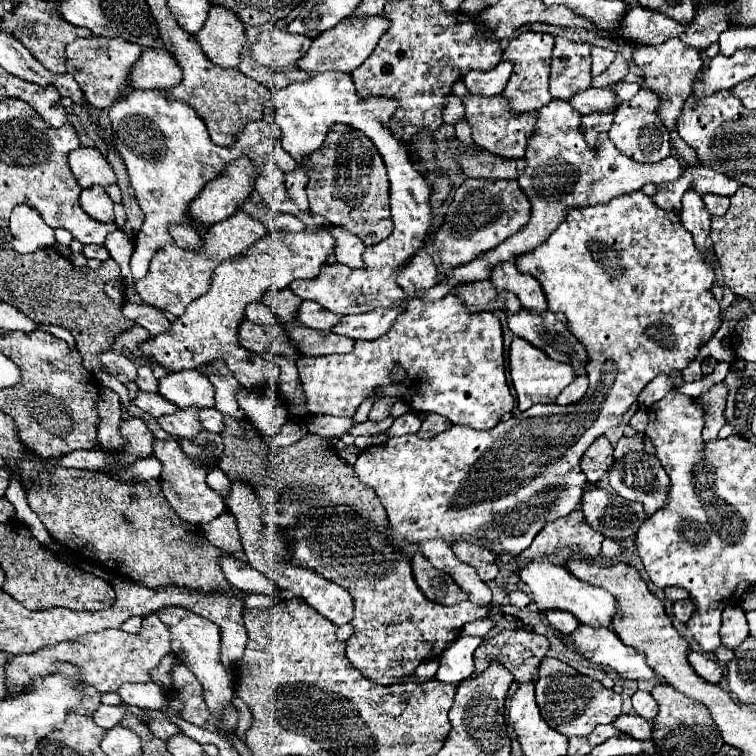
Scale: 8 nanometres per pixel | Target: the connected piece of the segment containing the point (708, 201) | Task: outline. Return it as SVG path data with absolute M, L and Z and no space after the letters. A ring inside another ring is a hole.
M705 194L705 196L703 196L703 202L705 202L709 214L715 214L715 216L723 216L723 214L729 210L729 198L727 198L727 196Z

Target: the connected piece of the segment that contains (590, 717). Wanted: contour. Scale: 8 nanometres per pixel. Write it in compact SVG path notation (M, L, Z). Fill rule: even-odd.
M543 658L539 664L535 696L543 720L567 738L587 736L597 724L611 724L621 714L623 704L619 694L605 688L601 682L579 674L575 668L557 658Z

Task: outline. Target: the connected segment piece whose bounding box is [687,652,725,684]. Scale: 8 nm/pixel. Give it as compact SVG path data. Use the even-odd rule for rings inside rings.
M689 652L687 654L687 660L691 664L691 668L707 682L711 684L717 684L721 680L721 674L723 674L723 668L725 664L719 664L717 660L709 660L707 656L699 654L699 652Z

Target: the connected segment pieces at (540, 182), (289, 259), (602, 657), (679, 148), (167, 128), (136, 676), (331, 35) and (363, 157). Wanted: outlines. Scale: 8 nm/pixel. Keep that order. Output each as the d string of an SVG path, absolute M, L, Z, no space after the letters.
M551 100L547 106L543 106L539 110L535 132L527 140L527 150L525 150L527 166L525 166L523 174L517 178L519 188L525 192L525 196L531 204L531 218L529 218L527 226L523 226L511 238L503 240L493 250L487 250L487 254L481 254L479 258L475 258L475 262L469 262L467 266L459 266L459 270L451 270L449 276L445 276L433 288L409 294L405 300L401 300L389 308L375 308L365 314L343 316L339 320L339 324L335 326L335 330L331 330L331 332L353 338L353 340L379 338L393 328L393 324L397 322L399 314L403 314L409 300L417 298L417 300L425 300L425 302L435 302L435 300L445 298L459 284L487 280L491 276L491 270L497 264L515 262L521 254L527 254L527 252L535 250L539 244L543 244L551 236L551 232L565 220L565 216L571 208L587 208L587 206L607 204L617 196L641 190L643 184L673 182L675 178L679 178L683 174L683 166L673 156L669 156L661 162L655 162L655 164L633 162L631 158L623 156L613 146L607 132L601 132L597 138L597 146L591 148L585 140L585 130L581 126L581 120L583 120L583 114L577 112L567 100Z
M319 226L317 230L301 232L269 232L243 254L223 260L211 276L211 288L207 294L191 302L183 316L179 316L165 334L147 340L141 350L151 360L169 368L171 372L185 368L199 368L215 358L223 360L233 376L247 388L277 384L279 366L263 356L251 354L241 348L237 340L237 328L245 318L245 306L251 302L261 302L267 290L283 290L297 278L317 278L329 254L335 250L335 238L331 230Z
M579 626L567 642L573 644L593 664L613 668L625 680L653 680L655 672L645 664L645 658L635 650L625 646L613 630Z
M669 38L667 42L659 44L659 46L637 46L633 50L633 62L643 70L643 78L645 78L645 86L651 90L659 90L659 94L663 94L663 106L659 106L659 118L663 118L663 124L669 128L671 132L671 140L673 140L673 148L675 152L685 160L685 162L695 162L695 150L691 146L687 146L675 132L677 126L677 118L683 110L683 102L689 98L691 94L691 86L695 82L695 76L699 74L701 66L703 66L703 58L701 52L679 42L679 38Z
M131 90L123 100L109 108L109 118L115 148L125 160L131 188L145 214L145 222L139 236L135 236L135 250L131 254L133 278L143 278L149 272L149 262L157 250L175 244L169 236L169 224L183 222L191 224L201 234L205 232L189 220L189 206L207 180L217 178L225 164L239 158L239 154L249 156L255 162L256 170L263 172L274 148L271 126L261 120L249 122L237 137L235 146L215 146L195 110L185 102L169 100L163 90Z
M147 614L141 624L139 634L129 634L123 630L101 630L97 634L85 634L81 640L63 642L55 646L47 646L27 656L15 656L7 664L7 690L9 694L25 686L31 676L43 676L53 672L55 660L71 660L81 666L81 680L85 684L95 686L101 692L115 692L121 684L127 682L151 682L149 672L161 664L161 658L171 652L171 634L169 628L161 622L159 614Z
M383 14L377 16L363 16L363 18L343 18L337 26L333 26L331 30L319 34L319 38L313 40L311 48L307 50L307 54L297 62L297 66L301 70L309 70L309 72L325 72L325 70L339 70L339 72L351 72L357 66L361 66L367 56L375 50L375 44L379 42L379 38L387 32L387 28L391 26L391 20L385 18Z
M333 124L323 146L307 154L299 166L305 168L309 176L307 198L313 214L323 216L335 226L347 228L351 234L359 236L365 246L377 244L391 234L393 222L387 170L375 144L365 134L359 134L359 130L347 124Z

